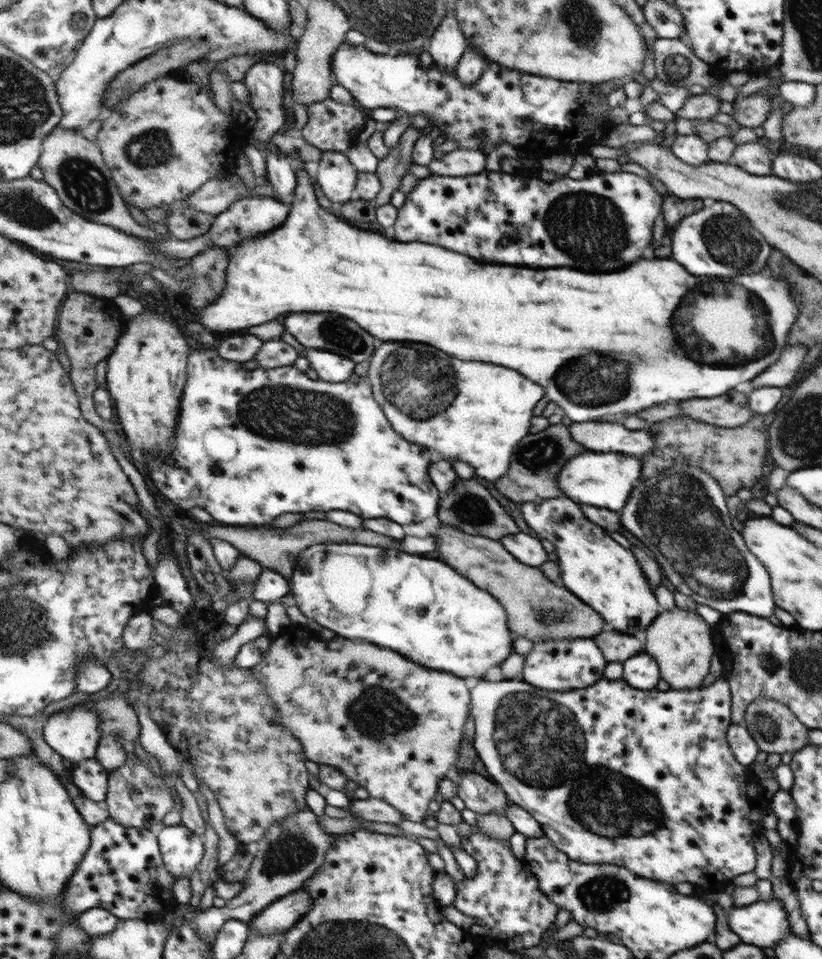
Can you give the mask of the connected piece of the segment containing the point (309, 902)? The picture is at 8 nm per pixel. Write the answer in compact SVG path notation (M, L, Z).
M299 889L263 909L255 919L253 926L260 935L285 932L297 926L297 923L315 907L313 898L307 889Z

